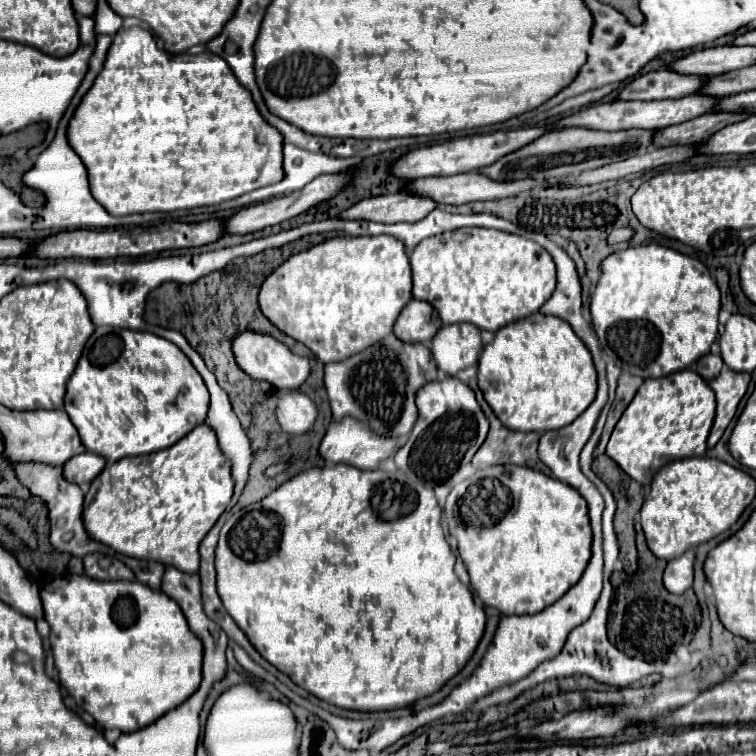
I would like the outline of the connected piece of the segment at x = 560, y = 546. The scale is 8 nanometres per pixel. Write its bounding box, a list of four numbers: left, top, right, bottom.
[444,465,592,615]

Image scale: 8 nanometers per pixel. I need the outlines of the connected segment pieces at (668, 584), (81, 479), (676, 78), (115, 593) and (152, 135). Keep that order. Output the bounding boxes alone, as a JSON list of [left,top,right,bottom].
[[664,549,696,595],[64,453,106,493],[618,69,708,101],[40,575,200,733],[68,27,284,215]]

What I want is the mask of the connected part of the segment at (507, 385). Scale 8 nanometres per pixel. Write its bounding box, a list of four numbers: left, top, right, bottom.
[478,313,596,433]

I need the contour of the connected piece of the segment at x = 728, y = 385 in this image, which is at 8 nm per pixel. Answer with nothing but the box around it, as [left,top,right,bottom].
[708,367,752,449]

